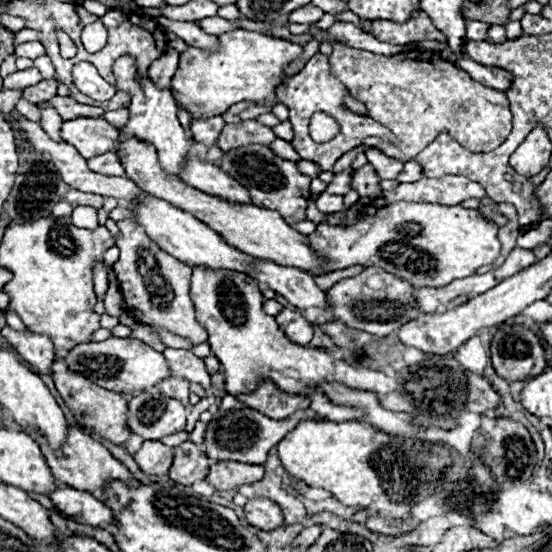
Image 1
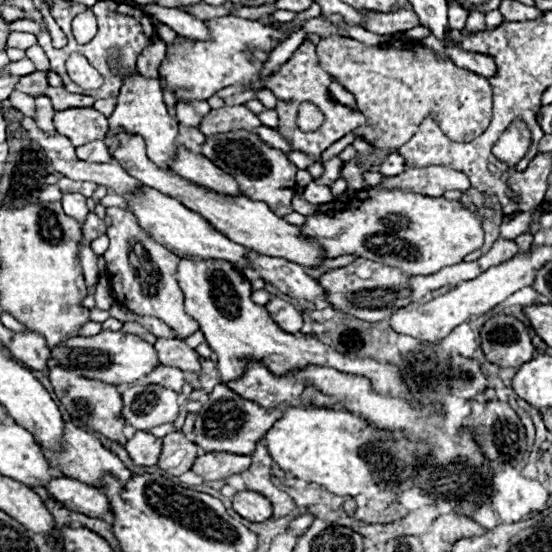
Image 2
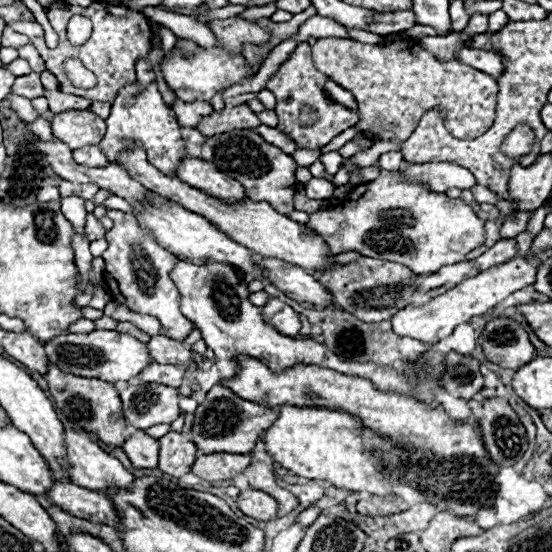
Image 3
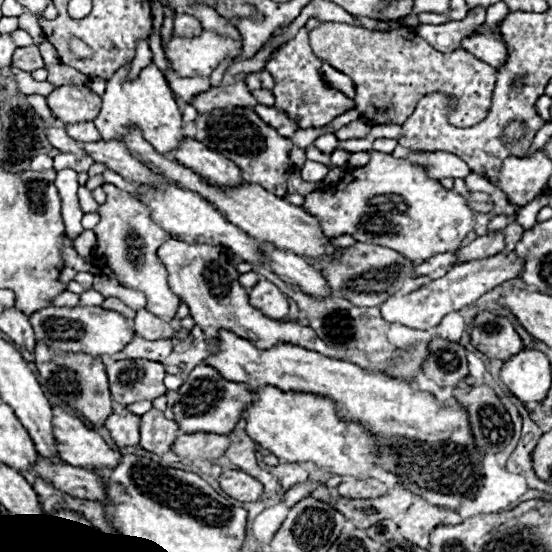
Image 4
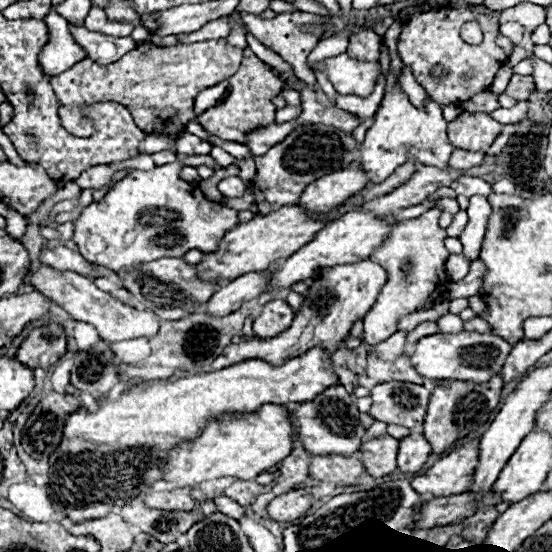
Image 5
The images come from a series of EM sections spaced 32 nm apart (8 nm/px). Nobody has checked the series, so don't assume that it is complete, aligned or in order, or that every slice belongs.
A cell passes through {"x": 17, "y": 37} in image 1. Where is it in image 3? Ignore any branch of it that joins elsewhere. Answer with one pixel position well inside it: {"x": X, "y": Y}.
{"x": 33, "y": 30}

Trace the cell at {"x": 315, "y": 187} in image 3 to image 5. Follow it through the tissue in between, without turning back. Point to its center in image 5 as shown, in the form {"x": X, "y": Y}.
{"x": 231, "y": 188}

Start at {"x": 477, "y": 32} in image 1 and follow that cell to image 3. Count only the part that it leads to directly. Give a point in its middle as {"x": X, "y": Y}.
{"x": 460, "y": 19}

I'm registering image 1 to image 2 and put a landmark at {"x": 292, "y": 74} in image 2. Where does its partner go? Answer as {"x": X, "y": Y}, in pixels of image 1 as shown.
{"x": 304, "y": 86}

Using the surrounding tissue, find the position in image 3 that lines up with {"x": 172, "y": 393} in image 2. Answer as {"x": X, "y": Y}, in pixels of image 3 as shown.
{"x": 170, "y": 392}

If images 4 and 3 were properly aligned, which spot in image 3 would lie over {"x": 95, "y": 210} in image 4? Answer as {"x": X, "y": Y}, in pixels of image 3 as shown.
{"x": 103, "y": 235}

